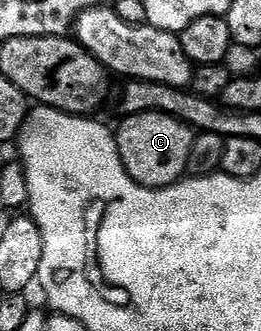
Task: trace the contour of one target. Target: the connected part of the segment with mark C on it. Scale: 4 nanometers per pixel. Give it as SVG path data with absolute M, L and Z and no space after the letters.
M140 113L125 120L116 129L116 140L120 159L137 185L145 189L167 189L187 176L188 151L192 151L195 130L166 113Z

